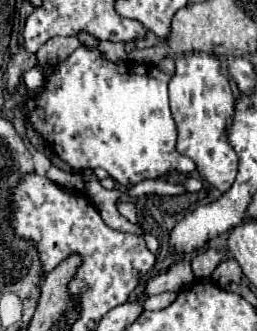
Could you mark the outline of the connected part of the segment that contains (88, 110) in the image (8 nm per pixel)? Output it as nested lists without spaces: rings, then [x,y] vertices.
[[[80,45],[74,53],[70,53],[64,61],[60,63],[54,63],[54,65],[42,65],[42,63],[36,63],[36,67],[42,71],[44,75],[44,89],[40,93],[36,93],[34,97],[26,95],[24,97],[24,105],[22,105],[22,115],[24,115],[24,121],[28,125],[32,125],[56,151],[56,155],[66,161],[70,167],[74,169],[96,169],[96,167],[102,167],[110,173],[110,177],[114,177],[114,181],[122,183],[122,185],[136,185],[144,179],[160,179],[164,173],[168,171],[180,171],[180,173],[192,173],[196,171],[196,165],[192,159],[176,153],[176,125],[174,125],[174,119],[172,119],[172,113],[170,113],[170,105],[168,105],[168,83],[172,79],[172,75],[166,75],[162,73],[156,65],[140,65],[140,67],[132,67],[132,65],[118,65],[118,63],[112,63],[104,57],[104,53],[98,49],[98,47],[86,47],[86,45]]]

